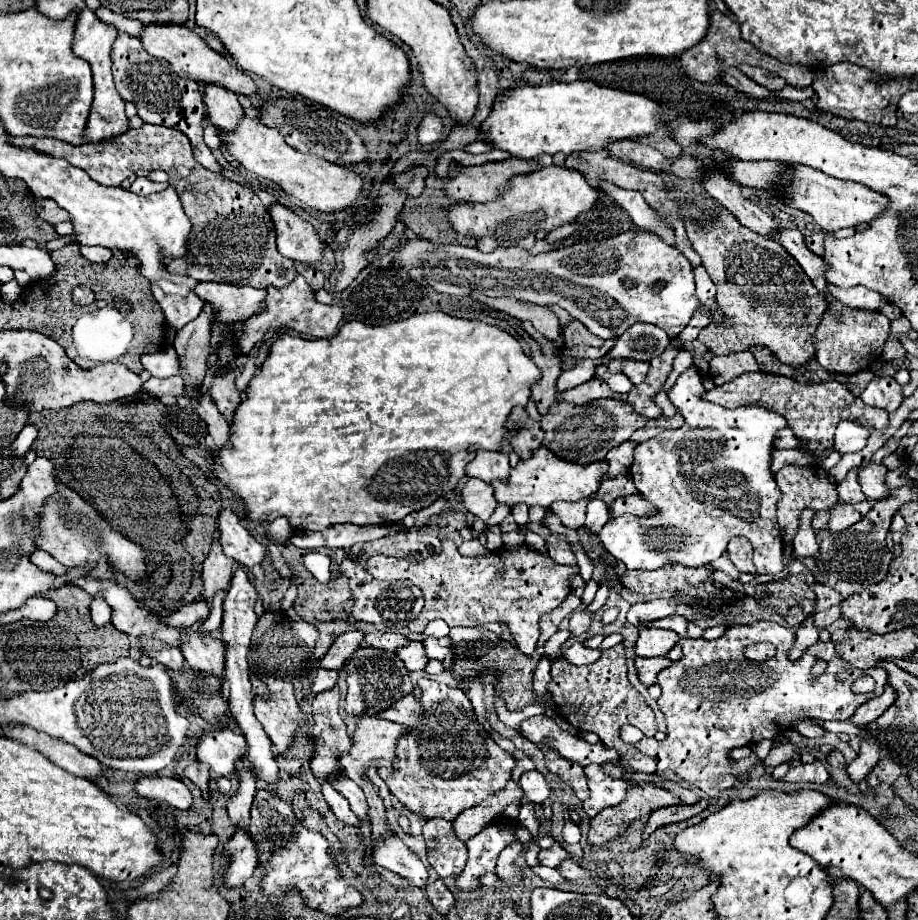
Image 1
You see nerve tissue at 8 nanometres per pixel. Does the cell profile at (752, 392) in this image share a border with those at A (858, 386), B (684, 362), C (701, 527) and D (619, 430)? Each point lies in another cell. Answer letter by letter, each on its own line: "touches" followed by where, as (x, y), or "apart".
A: touches (843, 385)
B: apart
C: touches (743, 405)
D: apart

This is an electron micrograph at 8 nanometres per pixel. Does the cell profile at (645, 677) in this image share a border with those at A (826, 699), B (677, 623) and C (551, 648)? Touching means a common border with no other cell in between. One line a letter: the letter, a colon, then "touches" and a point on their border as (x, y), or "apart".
A: touches (662, 670)
B: apart
C: apart

